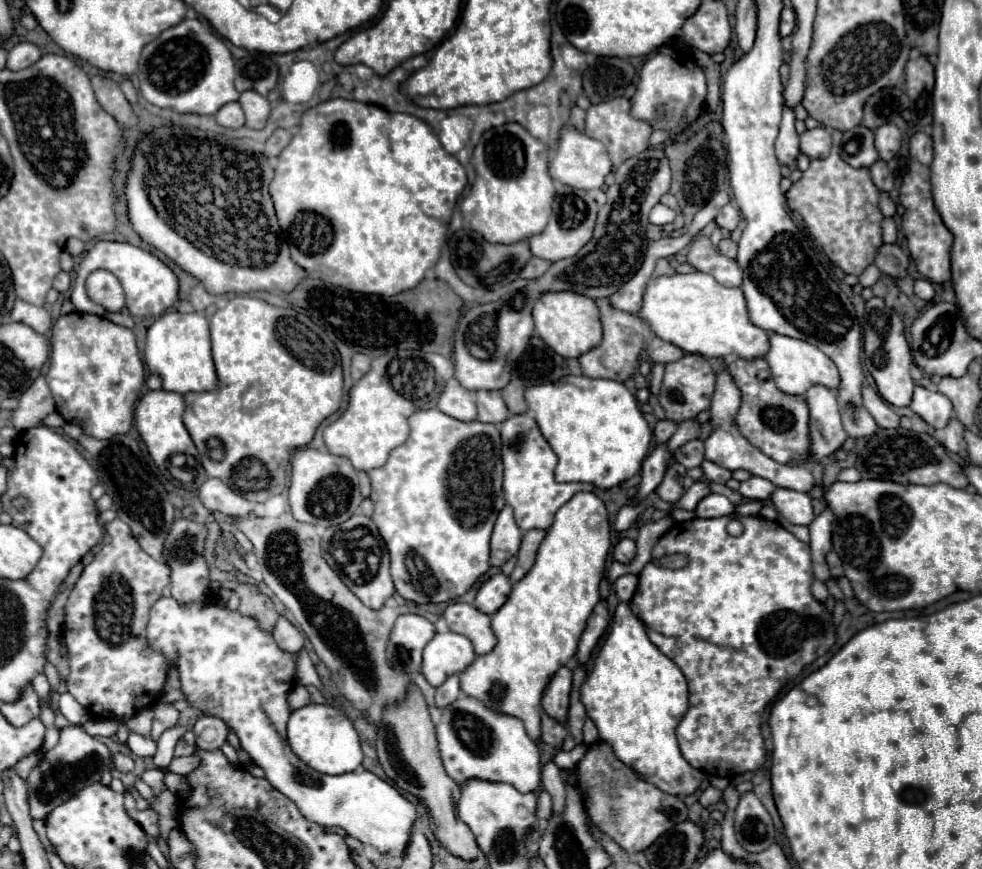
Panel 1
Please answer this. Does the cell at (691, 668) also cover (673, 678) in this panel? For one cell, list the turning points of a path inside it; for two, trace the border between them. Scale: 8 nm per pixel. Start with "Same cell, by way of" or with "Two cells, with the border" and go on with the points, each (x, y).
Two cells, with the border (632, 611), (643, 622), (648, 638), (670, 660), (673, 660), (678, 665), (682, 674), (686, 677), (689, 708), (676, 728), (678, 746), (684, 757)

